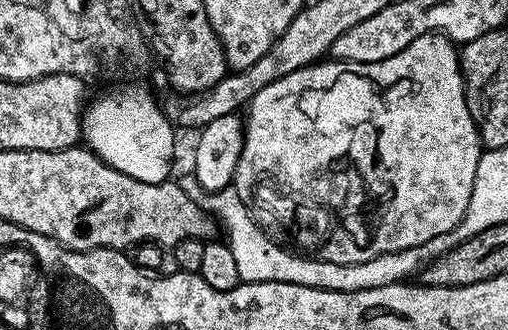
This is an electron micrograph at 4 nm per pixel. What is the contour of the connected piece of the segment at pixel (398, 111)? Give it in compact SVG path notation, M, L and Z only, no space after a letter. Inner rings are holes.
M441 33L419 35L419 39L407 43L403 51L387 59L379 59L379 63L322 59L299 71L291 71L291 75L283 75L283 79L275 79L275 83L263 87L263 91L259 91L259 95L249 101L248 113L249 118L246 116L243 121L245 146L237 164L237 170L241 172L241 185L245 185L245 189L257 189L257 161L281 161L281 165L269 165L269 169L277 173L277 185L285 185L285 189L297 189L297 193L305 193L305 197L311 199L313 207L326 209L333 205L333 209L337 209L337 225L329 231L329 241L325 241L325 247L321 247L321 261L348 265L367 263L367 259L375 259L391 251L407 251L411 247L419 247L419 243L427 243L427 239L435 239L435 235L451 231L461 222L467 211L483 146L477 133L478 124L473 120L471 111L467 111L465 80L461 77L458 46Z

